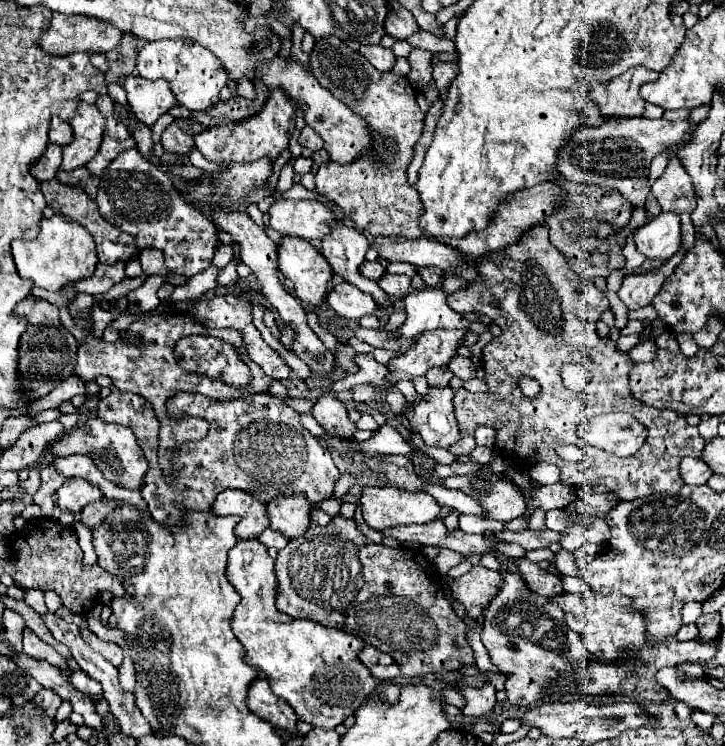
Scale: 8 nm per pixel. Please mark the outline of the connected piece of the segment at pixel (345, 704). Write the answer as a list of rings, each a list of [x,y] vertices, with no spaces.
[[[258,539],[236,543],[228,553],[228,569],[226,577],[232,587],[238,591],[242,601],[238,603],[232,617],[232,631],[238,641],[244,645],[244,663],[260,667],[266,675],[274,695],[292,705],[300,721],[308,721],[314,727],[334,729],[348,715],[356,713],[356,709],[368,699],[372,687],[376,687],[376,679],[370,671],[360,663],[358,653],[364,647],[364,641],[352,633],[346,633],[336,627],[324,627],[306,619],[292,619],[280,613],[274,605],[276,601],[276,575],[274,575],[274,559],[268,555],[266,547],[258,543]]]

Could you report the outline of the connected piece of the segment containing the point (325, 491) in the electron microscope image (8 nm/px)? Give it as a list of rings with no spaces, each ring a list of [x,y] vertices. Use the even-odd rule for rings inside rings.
[[[112,391],[110,397],[100,399],[98,403],[98,417],[104,423],[118,423],[124,425],[128,429],[132,429],[132,433],[136,435],[148,463],[148,475],[144,477],[144,487],[140,489],[142,497],[148,503],[148,509],[152,513],[152,519],[156,519],[158,523],[164,525],[176,525],[180,527],[182,523],[186,523],[186,515],[184,511],[204,511],[208,509],[216,495],[222,493],[224,489],[242,489],[250,495],[256,495],[256,499],[260,503],[270,503],[276,497],[282,495],[304,495],[308,501],[324,501],[328,497],[332,497],[334,491],[334,483],[340,477],[330,453],[316,441],[316,437],[310,435],[310,431],[300,423],[300,417],[296,415],[296,411],[292,407],[288,407],[286,403],[282,403],[280,399],[266,395],[266,393],[256,393],[244,399],[234,399],[234,401],[218,401],[212,397],[204,397],[200,393],[184,393],[178,391],[174,397],[168,399],[166,403],[168,415],[182,419],[184,415],[190,417],[204,417],[210,423],[210,431],[208,437],[202,439],[200,443],[188,443],[188,445],[180,445],[174,451],[172,457],[172,469],[174,469],[173,483],[166,483],[162,479],[162,471],[158,465],[158,457],[156,457],[156,449],[158,449],[158,419],[152,411],[152,405],[148,401],[144,401],[140,395],[136,393],[122,393],[122,391]]]

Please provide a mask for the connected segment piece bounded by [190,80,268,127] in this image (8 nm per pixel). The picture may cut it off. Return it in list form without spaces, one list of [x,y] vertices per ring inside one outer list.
[[[258,80],[253,82],[253,85],[255,85],[256,98],[252,101],[236,95],[228,101],[216,103],[216,107],[210,107],[206,111],[194,111],[190,115],[190,119],[202,123],[204,127],[212,127],[212,125],[220,125],[220,123],[240,121],[246,115],[254,115],[264,105],[264,99],[268,95],[268,87]]]

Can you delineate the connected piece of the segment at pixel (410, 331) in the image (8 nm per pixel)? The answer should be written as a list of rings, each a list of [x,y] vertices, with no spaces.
[[[440,289],[408,293],[404,303],[408,317],[390,339],[414,339],[418,333],[430,329],[462,329],[470,325],[466,317],[448,307],[446,295]]]

